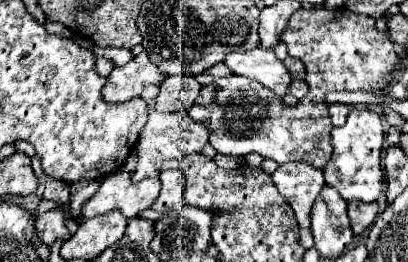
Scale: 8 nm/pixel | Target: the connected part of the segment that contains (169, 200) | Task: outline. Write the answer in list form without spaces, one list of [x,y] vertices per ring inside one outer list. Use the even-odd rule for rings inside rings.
[[[174,169],[174,171],[162,171],[160,181],[162,181],[162,189],[160,189],[158,201],[152,205],[152,209],[166,213],[176,203],[182,203],[186,179],[184,179],[184,173],[180,169]]]

